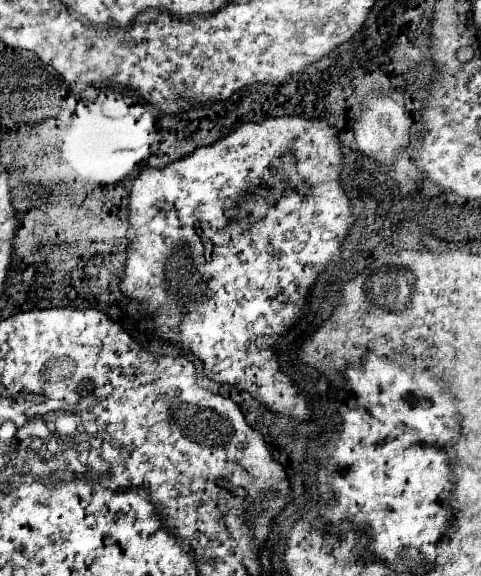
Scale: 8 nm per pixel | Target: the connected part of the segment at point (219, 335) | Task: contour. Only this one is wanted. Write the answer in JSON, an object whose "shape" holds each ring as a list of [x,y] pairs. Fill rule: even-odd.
{"shape":[[[299,116],[267,118],[259,124],[243,124],[215,144],[197,148],[187,158],[161,170],[145,166],[129,194],[131,244],[127,250],[125,276],[119,288],[131,298],[147,302],[149,310],[155,314],[157,334],[195,352],[195,356],[203,360],[205,374],[211,380],[235,384],[259,402],[265,402],[271,410],[297,420],[309,418],[307,396],[281,374],[273,346],[303,314],[309,286],[317,280],[317,274],[325,270],[329,262],[339,260],[341,240],[347,236],[349,224],[353,222],[349,200],[339,184],[341,158],[337,130],[327,122],[305,120]],[[261,184],[269,186],[269,202],[277,202],[275,206],[267,208],[259,218],[247,214],[247,210],[243,212],[243,208],[233,208],[233,202],[245,192],[257,190]],[[179,244],[187,244],[197,270],[203,274],[203,280],[209,282],[207,296],[203,296],[201,302],[195,302],[187,314],[185,304],[179,304],[177,298],[167,292],[163,280],[165,260]]]}

